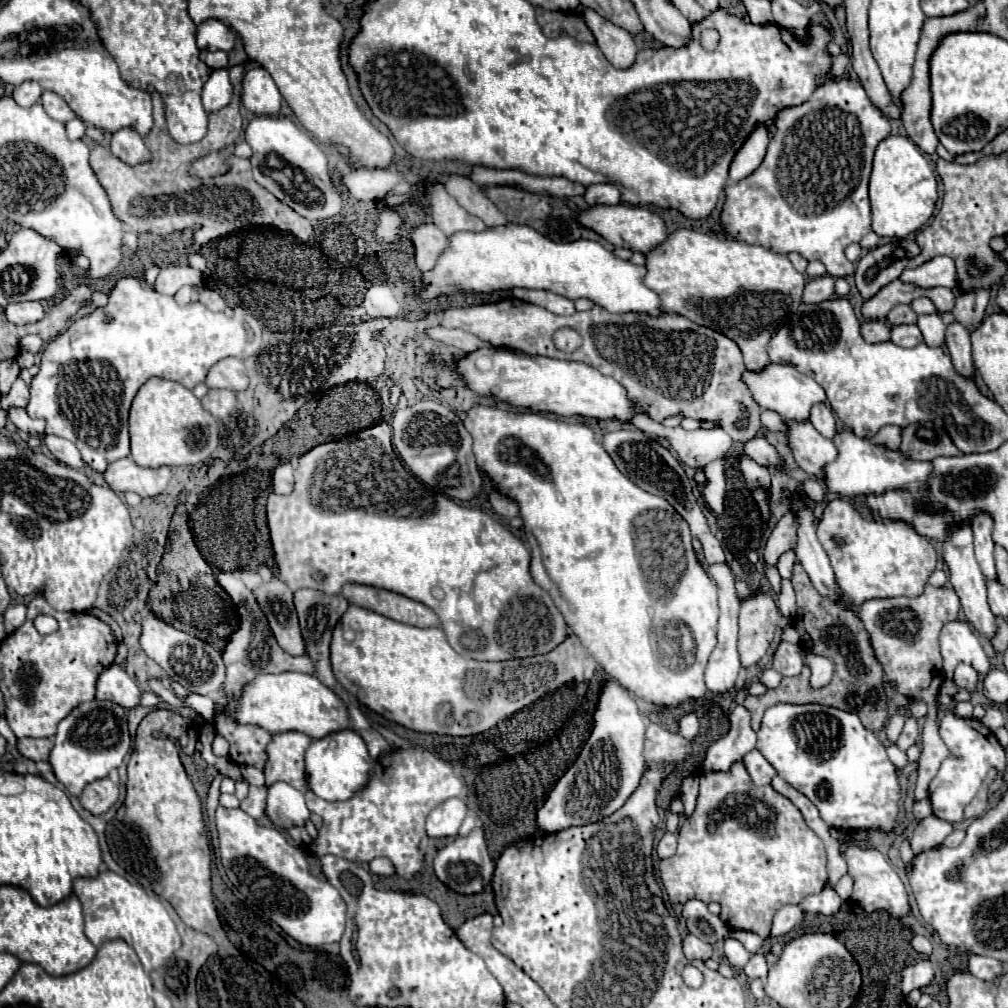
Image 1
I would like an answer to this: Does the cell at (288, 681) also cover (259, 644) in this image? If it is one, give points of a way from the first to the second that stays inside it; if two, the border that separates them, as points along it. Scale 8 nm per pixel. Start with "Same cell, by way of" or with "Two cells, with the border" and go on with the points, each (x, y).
Two cells, with the border (229, 694), (239, 695), (243, 691), (244, 685), (248, 684), (259, 674), (280, 674), (281, 672), (291, 671), (314, 675)

